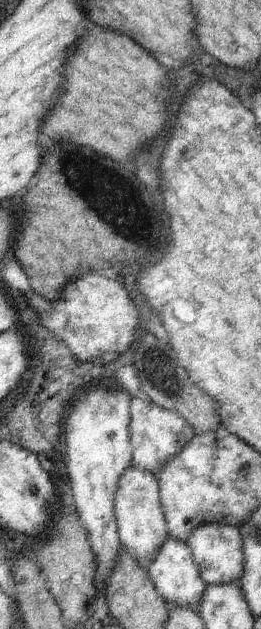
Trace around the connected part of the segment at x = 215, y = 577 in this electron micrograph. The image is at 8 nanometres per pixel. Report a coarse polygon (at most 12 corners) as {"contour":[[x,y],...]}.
{"contour":[[198,525],[187,540],[206,585],[238,584],[245,554],[236,527]]}

